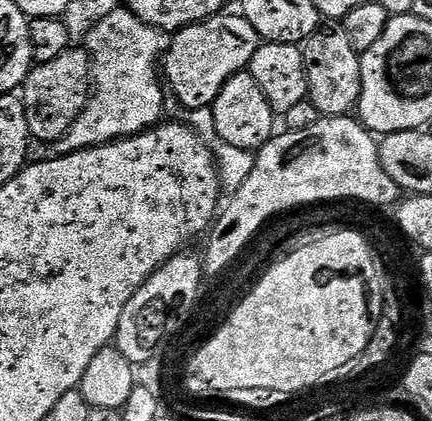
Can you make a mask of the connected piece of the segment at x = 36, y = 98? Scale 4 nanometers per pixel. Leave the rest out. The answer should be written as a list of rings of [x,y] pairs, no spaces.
[[[71,46],[59,58],[43,62],[29,70],[19,95],[25,113],[29,135],[35,140],[57,140],[79,118],[81,111],[89,105],[91,95],[91,61],[84,47]]]

